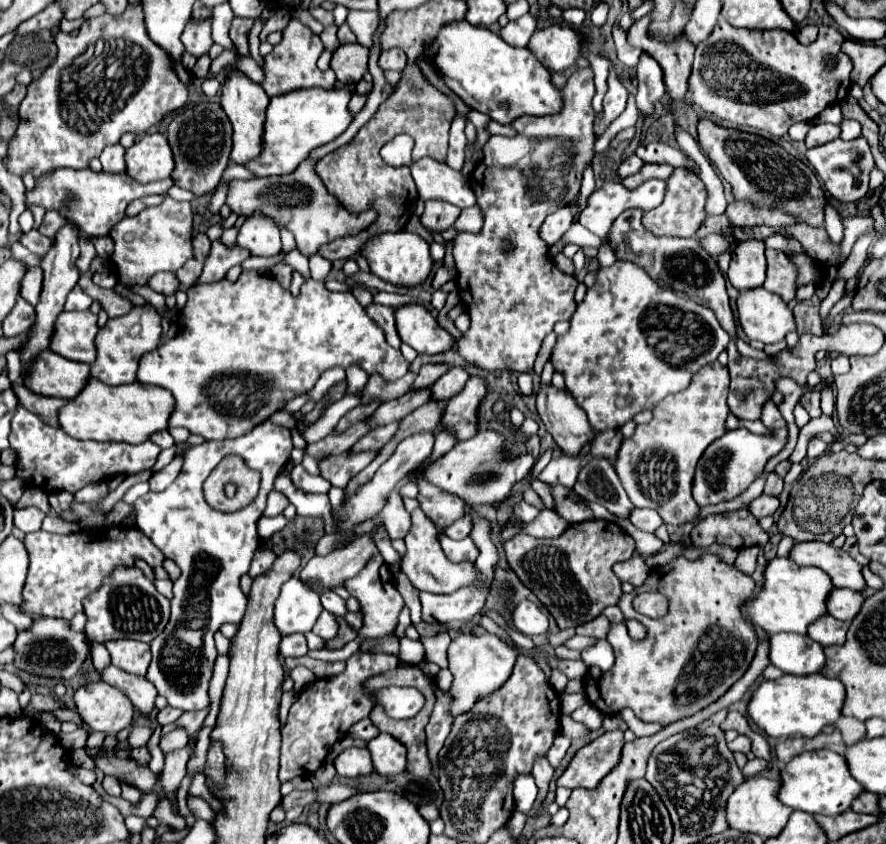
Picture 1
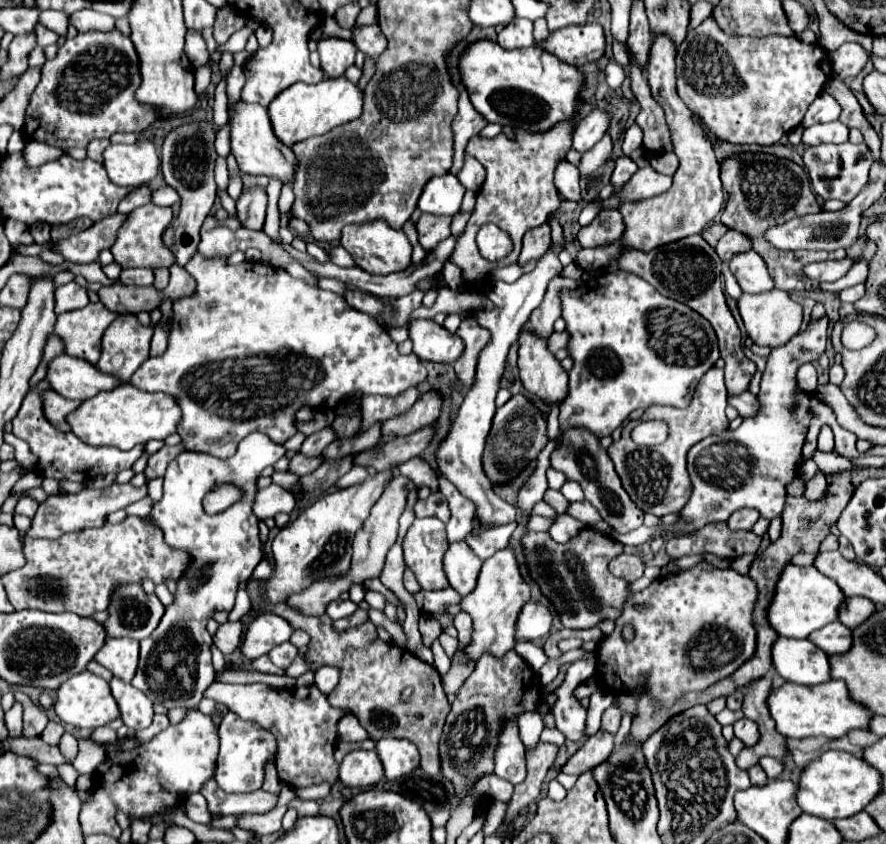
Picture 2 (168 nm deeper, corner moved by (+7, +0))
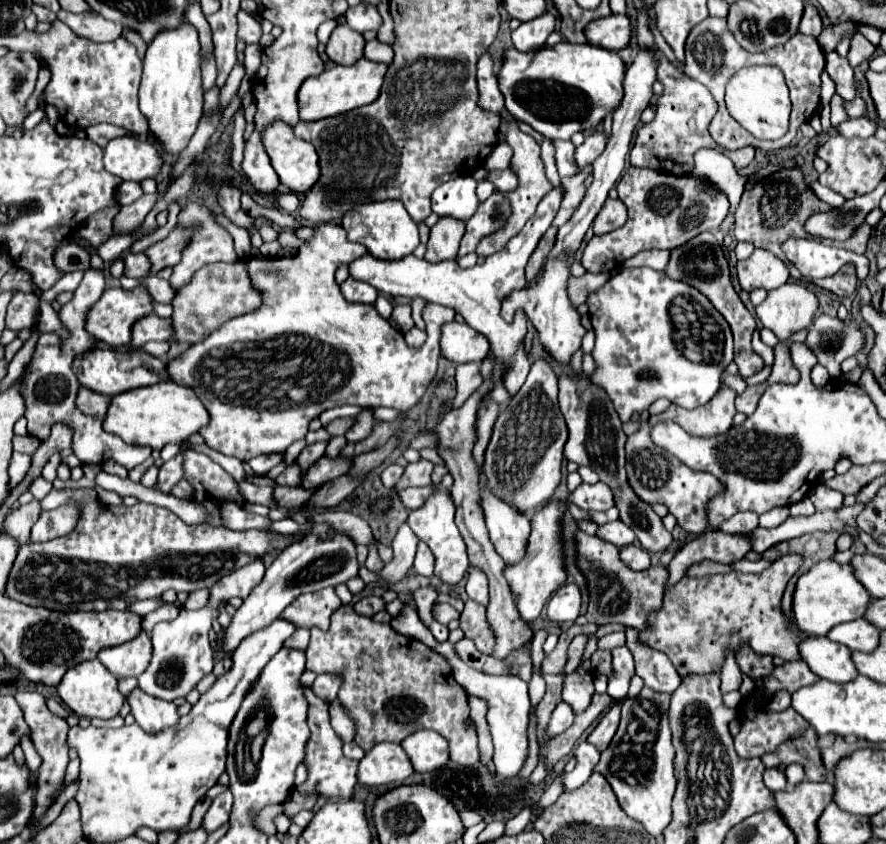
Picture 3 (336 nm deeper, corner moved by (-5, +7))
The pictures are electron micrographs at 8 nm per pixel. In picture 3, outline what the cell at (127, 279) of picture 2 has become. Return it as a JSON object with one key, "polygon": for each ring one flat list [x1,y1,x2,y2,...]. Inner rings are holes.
{"polygon":[[125,252,123,256,123,262,125,262,125,272,123,276,129,276,129,278,141,278,149,272,151,264,147,260,145,254,133,254,133,252]]}

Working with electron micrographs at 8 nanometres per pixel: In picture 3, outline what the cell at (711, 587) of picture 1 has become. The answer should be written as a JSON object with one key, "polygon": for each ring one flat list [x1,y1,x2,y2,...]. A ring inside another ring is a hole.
{"polygon":[[785,554,779,560,775,560,771,564,771,568,767,568,761,574,741,574,741,572,731,572,731,574,719,574,719,576,703,576,703,578,689,578,685,576,679,584,675,584,663,600,663,608,655,614,649,616,649,624,651,628,641,632,641,640,647,642,651,648,657,648,661,652,665,652,667,648,671,648,669,652,665,652,669,658,677,658,671,660,673,666,677,668,677,672,681,676,687,676,689,672,695,674,707,674,707,672,719,672,721,664,723,664,723,656,725,650,733,650,737,652,737,648,743,642,749,642,749,646,757,652,757,654,769,654,769,656,781,656,783,660,791,662,791,660,801,660,799,654,799,642,805,640,809,634,797,630,789,618,785,618,785,612,781,610,781,596,785,592,785,586,789,582,789,578,801,568,803,564,803,556,801,554]]}

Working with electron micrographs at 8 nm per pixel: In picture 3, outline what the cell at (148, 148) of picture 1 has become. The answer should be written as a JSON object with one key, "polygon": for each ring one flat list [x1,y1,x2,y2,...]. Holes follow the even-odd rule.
{"polygon":[[131,136,113,138,105,146,103,158,105,170,119,176,121,180,141,182,143,178,155,178,161,170,161,158,151,142,141,142]]}

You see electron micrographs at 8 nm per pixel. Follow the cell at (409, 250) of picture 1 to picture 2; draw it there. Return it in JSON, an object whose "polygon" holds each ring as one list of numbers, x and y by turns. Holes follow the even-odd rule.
{"polygon":[[377,219,365,225,347,225,343,229,341,245,349,251,355,265,373,275,389,275,411,265,411,243,403,231,391,229,385,221]]}

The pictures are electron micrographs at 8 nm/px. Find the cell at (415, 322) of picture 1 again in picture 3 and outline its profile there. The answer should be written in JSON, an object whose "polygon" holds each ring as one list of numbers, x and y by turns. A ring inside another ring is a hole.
{"polygon":[[449,322,443,326,441,336,441,354,443,358,465,364,465,362,481,362,489,354,489,342,483,334,475,332,467,324]]}

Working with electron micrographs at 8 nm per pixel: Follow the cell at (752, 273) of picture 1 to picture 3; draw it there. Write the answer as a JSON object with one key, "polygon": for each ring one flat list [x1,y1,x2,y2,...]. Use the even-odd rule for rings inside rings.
{"polygon":[[755,250,751,258,737,262,737,278,745,292,755,288,773,290,787,282,789,270,787,266,767,250]]}

